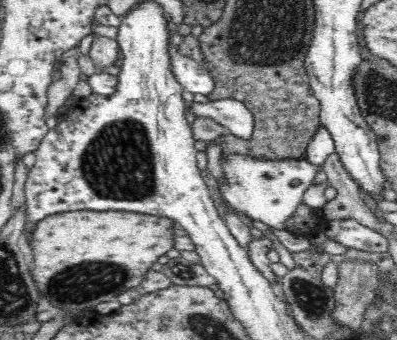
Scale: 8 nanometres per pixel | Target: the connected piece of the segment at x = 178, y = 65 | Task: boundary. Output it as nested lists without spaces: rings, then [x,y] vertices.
[[[175,48],[171,52],[171,72],[175,74],[175,78],[183,89],[189,93],[201,93],[207,96],[215,87],[213,77],[204,65],[178,54]]]

